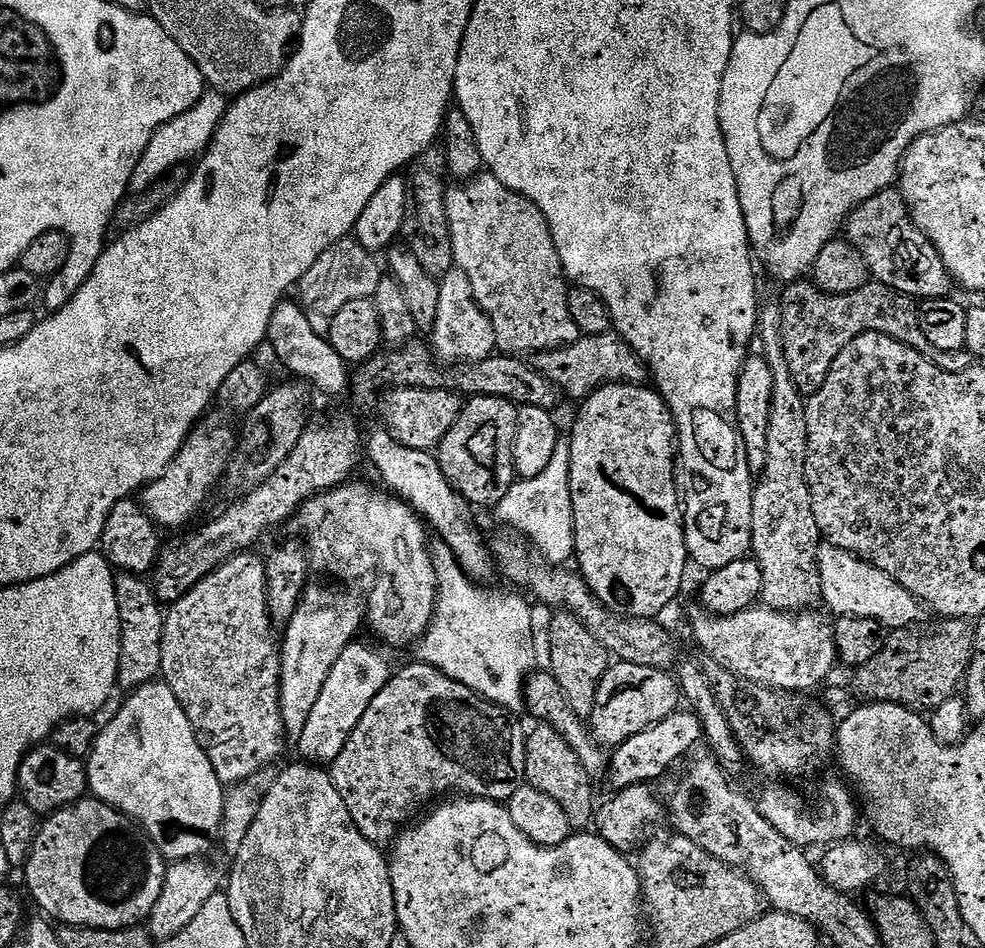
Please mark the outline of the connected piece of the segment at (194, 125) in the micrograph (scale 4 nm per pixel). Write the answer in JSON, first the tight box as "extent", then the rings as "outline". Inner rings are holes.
{"extent":[129,89,228,195],"outline":[[[207,89],[198,103],[190,110],[156,128],[155,134],[151,136],[150,145],[146,146],[142,158],[139,159],[138,165],[135,167],[134,174],[131,175],[129,191],[133,195],[140,195],[146,189],[159,183],[160,180],[165,179],[171,173],[170,170],[203,153],[212,142],[217,126],[220,125],[224,117],[227,105],[228,100],[223,93],[216,91],[216,89]]]}

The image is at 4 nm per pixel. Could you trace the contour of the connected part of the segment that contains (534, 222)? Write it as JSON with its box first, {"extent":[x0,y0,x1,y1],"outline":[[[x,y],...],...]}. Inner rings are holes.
{"extent":[444,174,582,354],"outline":[[[477,174],[467,182],[456,185],[457,188],[449,187],[444,193],[452,258],[455,267],[464,272],[470,282],[476,304],[492,323],[497,349],[504,354],[535,354],[564,348],[580,339],[582,333],[567,306],[570,284],[542,210],[538,210],[534,202],[517,198],[514,190],[498,182],[498,178],[491,174]]]}

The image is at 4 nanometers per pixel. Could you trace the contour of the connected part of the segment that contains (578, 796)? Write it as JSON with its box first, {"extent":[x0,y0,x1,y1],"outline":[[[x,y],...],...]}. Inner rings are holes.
{"extent":[524,724,596,832],"outline":[[[540,724],[525,739],[526,762],[524,763],[525,781],[529,787],[542,790],[558,803],[566,814],[568,827],[576,832],[585,831],[592,823],[596,811],[593,779],[579,763],[565,740],[549,725]],[[587,826],[587,828],[585,828]]]}

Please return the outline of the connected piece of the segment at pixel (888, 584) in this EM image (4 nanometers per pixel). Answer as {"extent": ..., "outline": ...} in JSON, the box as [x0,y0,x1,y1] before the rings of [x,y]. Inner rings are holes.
{"extent":[816,544,921,630],"outline":[[[829,544],[821,545],[816,553],[816,579],[821,601],[825,602],[837,617],[871,619],[888,630],[911,627],[921,619],[921,605],[916,597],[896,583],[892,576],[848,551]]]}

